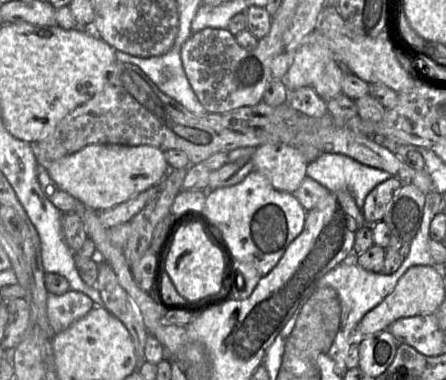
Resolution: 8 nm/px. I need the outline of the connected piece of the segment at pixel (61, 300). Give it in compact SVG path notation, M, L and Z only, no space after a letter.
M68 290L63 295L49 293L46 306L47 319L53 334L55 334L67 329L86 315L95 304L84 293Z

